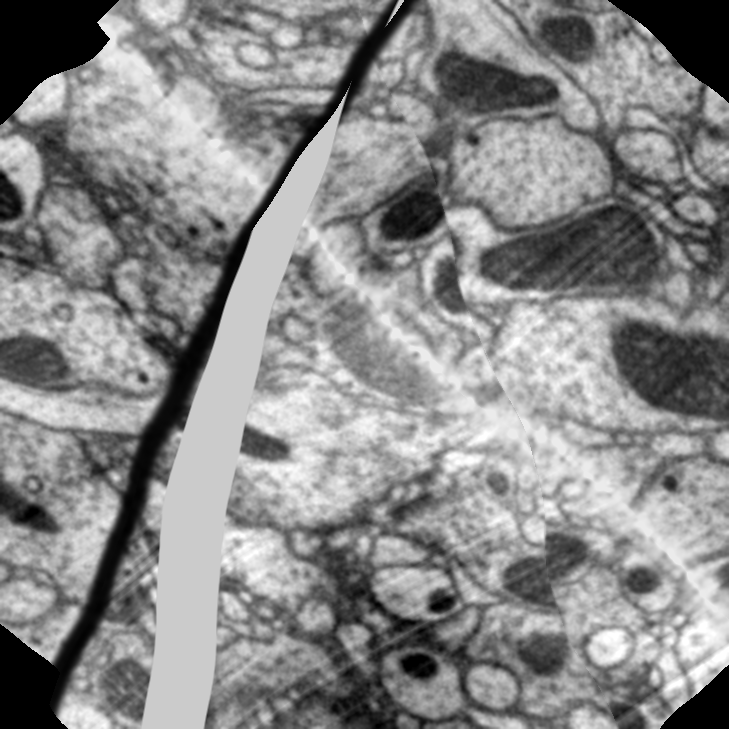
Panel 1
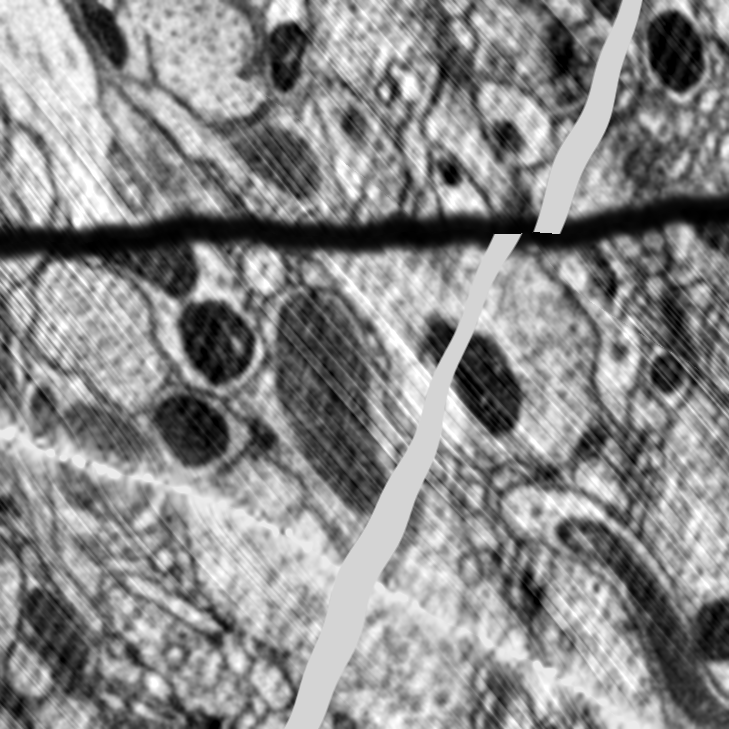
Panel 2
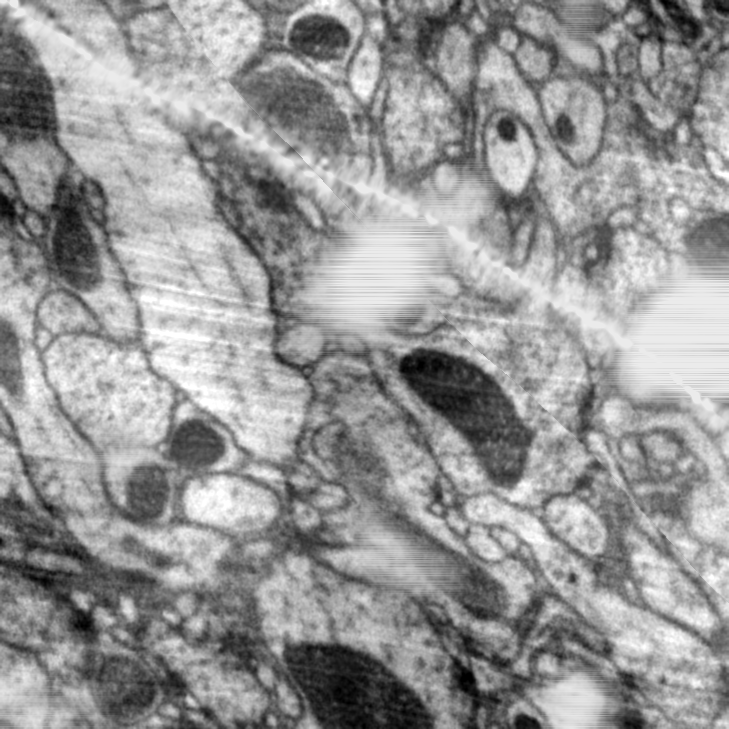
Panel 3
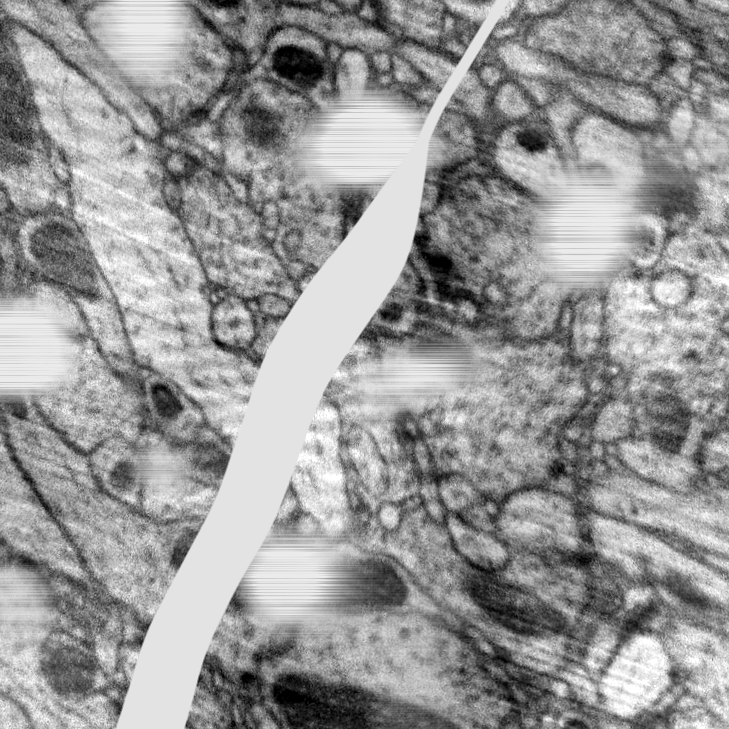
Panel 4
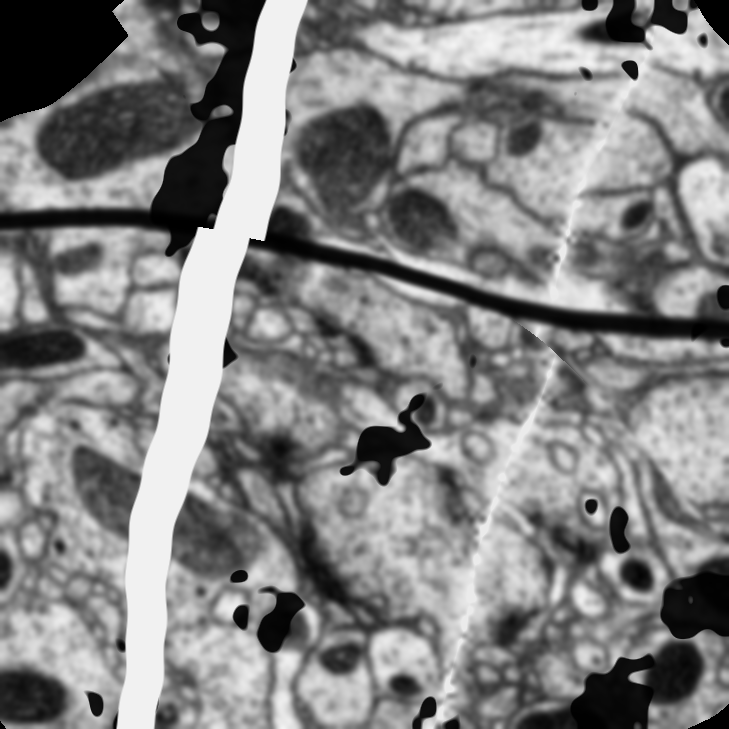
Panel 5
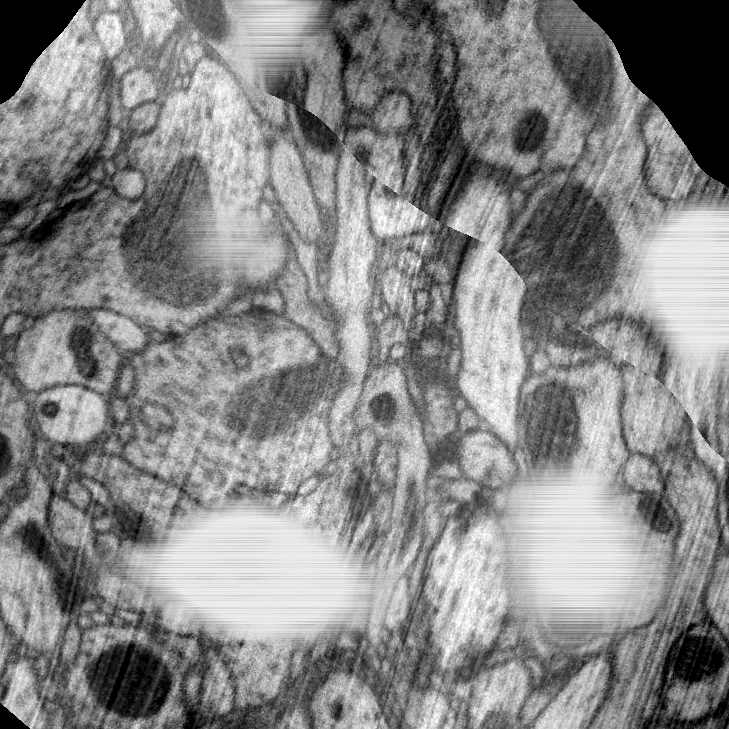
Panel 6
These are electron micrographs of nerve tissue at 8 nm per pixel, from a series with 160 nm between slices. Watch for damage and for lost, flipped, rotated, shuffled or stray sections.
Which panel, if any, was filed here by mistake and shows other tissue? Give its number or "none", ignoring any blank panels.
none

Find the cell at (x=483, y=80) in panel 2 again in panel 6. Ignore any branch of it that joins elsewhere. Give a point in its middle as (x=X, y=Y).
(x=62, y=346)

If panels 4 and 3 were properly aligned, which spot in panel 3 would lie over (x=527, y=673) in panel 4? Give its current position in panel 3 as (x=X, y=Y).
(x=498, y=667)

